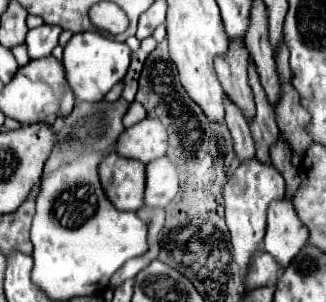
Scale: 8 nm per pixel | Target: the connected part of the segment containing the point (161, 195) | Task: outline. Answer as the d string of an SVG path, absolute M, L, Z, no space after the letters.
M167 157L155 159L147 165L147 183L145 183L145 205L167 207L179 191L177 167Z

